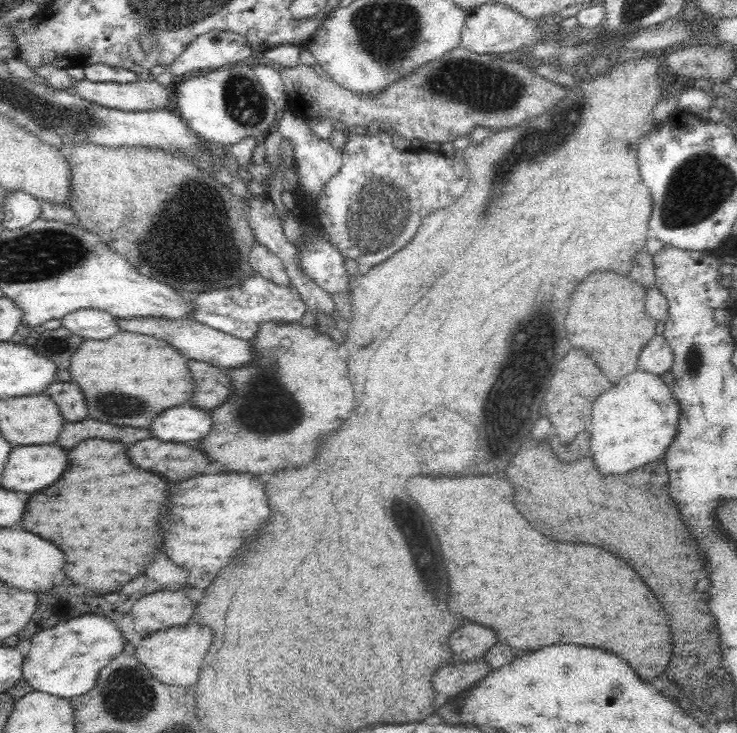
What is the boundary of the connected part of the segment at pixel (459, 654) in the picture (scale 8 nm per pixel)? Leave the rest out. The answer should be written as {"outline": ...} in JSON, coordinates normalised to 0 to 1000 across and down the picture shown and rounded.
{"outline":[[[632,849],[616,854],[607,870],[612,884],[612,898],[621,902],[654,900],[655,892],[670,879],[676,877],[673,865],[651,851]]]}

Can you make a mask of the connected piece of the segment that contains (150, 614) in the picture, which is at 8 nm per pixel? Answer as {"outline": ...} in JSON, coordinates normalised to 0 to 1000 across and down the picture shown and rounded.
{"outline":[[[221,802],[189,816],[176,832],[186,865],[198,870],[204,864],[261,849],[266,823],[242,805]]]}

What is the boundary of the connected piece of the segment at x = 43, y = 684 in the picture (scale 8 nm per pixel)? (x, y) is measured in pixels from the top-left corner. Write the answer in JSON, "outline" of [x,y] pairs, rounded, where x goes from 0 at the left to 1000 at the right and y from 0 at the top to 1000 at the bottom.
{"outline":[[[130,838],[98,843],[90,851],[79,851],[73,857],[57,859],[43,868],[39,889],[31,898],[31,926],[46,943],[94,955],[119,944],[129,935],[133,918],[167,885],[168,877],[170,870],[163,859],[149,849],[149,843],[130,840]]]}

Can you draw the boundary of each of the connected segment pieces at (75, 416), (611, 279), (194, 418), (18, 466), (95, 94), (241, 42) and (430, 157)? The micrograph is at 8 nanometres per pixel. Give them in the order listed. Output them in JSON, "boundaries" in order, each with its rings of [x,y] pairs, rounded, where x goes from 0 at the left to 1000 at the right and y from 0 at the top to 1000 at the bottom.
{"boundaries":[[[[79,521],[79,524],[68,524],[62,538],[79,551],[81,565],[90,577],[110,576],[119,570],[114,548],[109,543],[106,527],[100,524],[90,524],[90,521]]],[[[806,371],[801,374],[790,387],[782,390],[771,423],[771,437],[768,437],[768,456],[776,472],[795,477],[806,488],[810,499],[822,516],[833,525],[845,513],[860,508],[867,494],[867,483],[871,475],[887,461],[890,445],[887,434],[875,423],[877,396],[866,389],[855,375],[840,375],[830,371]]],[[[258,553],[231,555],[204,577],[205,595],[223,603],[265,604],[285,589],[282,561]]],[[[76,604],[18,610],[12,617],[1,663],[30,677],[73,660],[92,636],[92,617]]],[[[111,108],[99,115],[103,130],[119,139],[140,145],[148,149],[166,150],[171,153],[187,153],[209,149],[228,149],[228,136],[231,126],[225,117],[214,111],[174,112],[174,115],[160,115],[157,112],[125,112],[119,108]]],[[[289,41],[273,46],[266,55],[262,55],[236,85],[225,93],[235,105],[252,102],[254,98],[270,100],[286,94],[294,94],[308,87],[318,89],[323,85],[339,85],[343,65],[338,57],[324,46],[311,45],[297,41]]],[[[516,175],[509,184],[493,179],[476,179],[463,206],[464,226],[442,248],[427,278],[426,295],[438,318],[453,338],[469,353],[483,355],[487,374],[497,374],[506,363],[521,357],[566,318],[573,299],[586,284],[605,284],[619,276],[636,250],[636,232],[631,218],[608,218],[600,210],[575,205],[540,206],[529,191],[531,179]]]]}

